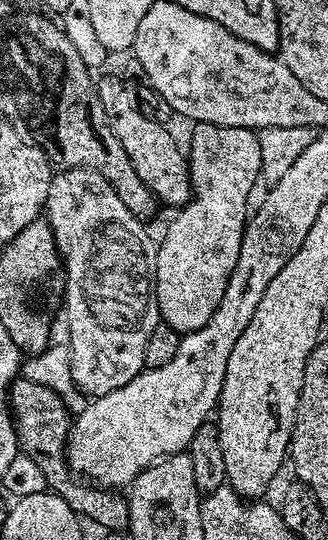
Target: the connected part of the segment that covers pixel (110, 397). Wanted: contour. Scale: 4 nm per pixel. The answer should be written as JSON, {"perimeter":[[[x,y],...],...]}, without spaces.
{"perimeter":[[[252,230],[252,232],[243,231],[248,236],[248,242],[242,242],[240,256],[237,257],[236,268],[233,269],[232,276],[226,282],[224,296],[221,297],[221,302],[216,308],[216,312],[209,318],[208,323],[200,329],[190,331],[183,335],[178,341],[178,348],[174,354],[167,359],[162,366],[147,367],[143,369],[134,379],[128,381],[128,383],[114,391],[106,393],[102,396],[95,397],[90,400],[90,404],[77,416],[70,427],[69,436],[66,439],[66,459],[70,465],[71,471],[77,475],[84,475],[104,486],[123,486],[123,488],[129,487],[135,477],[153,464],[159,459],[175,454],[177,452],[185,451],[186,447],[199,430],[200,426],[204,422],[204,418],[210,413],[215,411],[219,396],[222,394],[224,373],[227,371],[228,357],[231,355],[232,348],[235,347],[236,340],[240,338],[240,333],[244,332],[244,328],[248,326],[249,320],[252,320],[252,315],[255,312],[257,304],[263,298],[263,292],[267,290],[268,284],[271,283],[272,277],[270,276],[270,266],[264,266],[264,258],[266,258],[266,248],[262,250],[256,250],[258,246],[258,232]]]}

